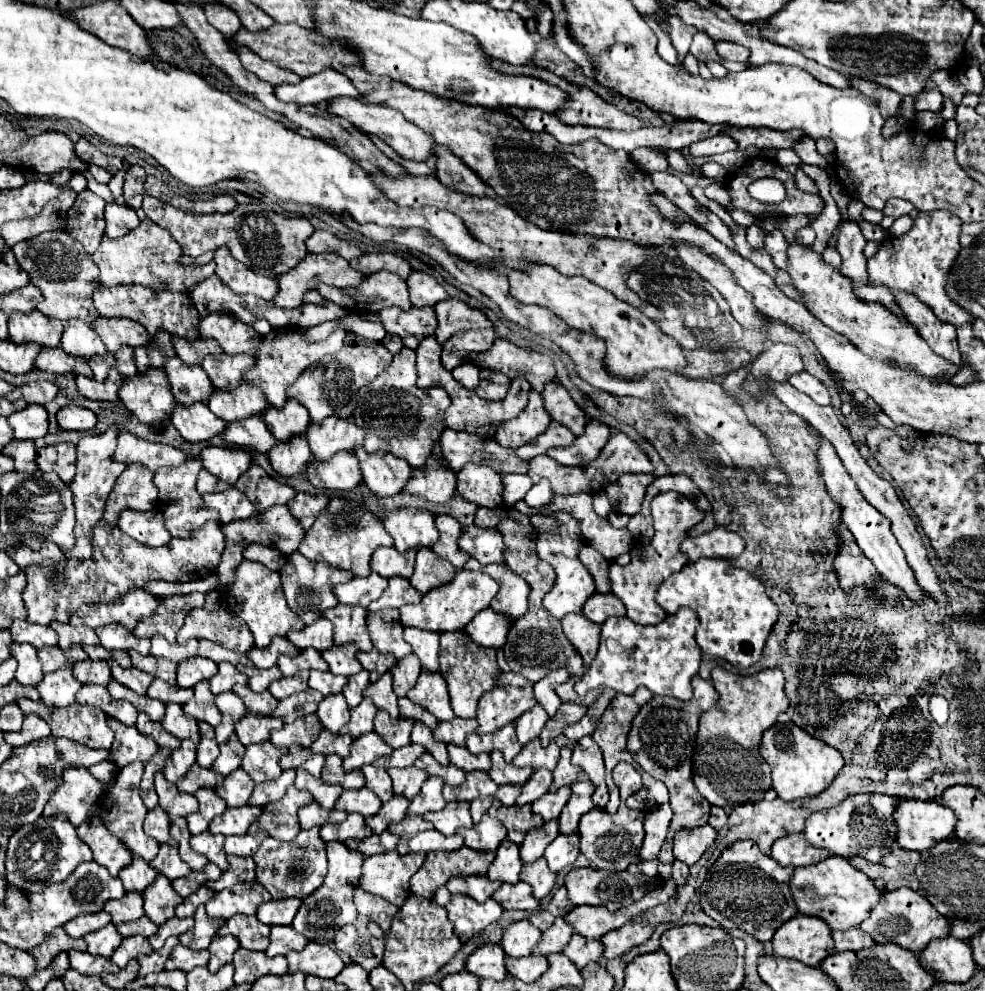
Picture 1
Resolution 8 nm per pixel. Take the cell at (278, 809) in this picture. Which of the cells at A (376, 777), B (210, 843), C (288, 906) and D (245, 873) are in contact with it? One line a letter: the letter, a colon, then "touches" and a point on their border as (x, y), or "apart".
A: apart
B: apart
C: apart
D: apart

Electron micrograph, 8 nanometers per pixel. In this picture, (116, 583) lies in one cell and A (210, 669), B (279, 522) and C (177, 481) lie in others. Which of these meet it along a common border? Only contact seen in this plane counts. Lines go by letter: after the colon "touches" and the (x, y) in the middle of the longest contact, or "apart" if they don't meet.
A: apart
B: touches (223, 548)
C: touches (195, 530)

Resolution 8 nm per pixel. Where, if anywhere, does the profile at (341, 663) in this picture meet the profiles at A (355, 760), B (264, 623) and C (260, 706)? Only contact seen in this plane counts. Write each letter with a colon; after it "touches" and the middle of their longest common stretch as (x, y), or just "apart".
A: apart
B: apart
C: apart

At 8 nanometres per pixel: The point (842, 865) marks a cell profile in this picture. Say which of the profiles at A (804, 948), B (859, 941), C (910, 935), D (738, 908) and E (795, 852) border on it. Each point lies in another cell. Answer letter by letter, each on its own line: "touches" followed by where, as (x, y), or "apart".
A: touches (817, 918)
B: touches (846, 930)
C: touches (871, 909)
D: touches (791, 892)
E: touches (813, 864)

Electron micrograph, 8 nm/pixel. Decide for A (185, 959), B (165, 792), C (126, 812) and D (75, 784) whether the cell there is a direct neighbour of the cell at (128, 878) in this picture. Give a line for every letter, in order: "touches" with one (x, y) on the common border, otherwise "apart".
A: apart
B: apart
C: touches (141, 859)
D: apart

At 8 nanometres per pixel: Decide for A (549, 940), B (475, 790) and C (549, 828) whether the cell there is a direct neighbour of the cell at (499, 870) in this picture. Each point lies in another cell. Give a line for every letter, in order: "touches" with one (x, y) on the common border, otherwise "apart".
A: apart
B: apart
C: touches (520, 855)

